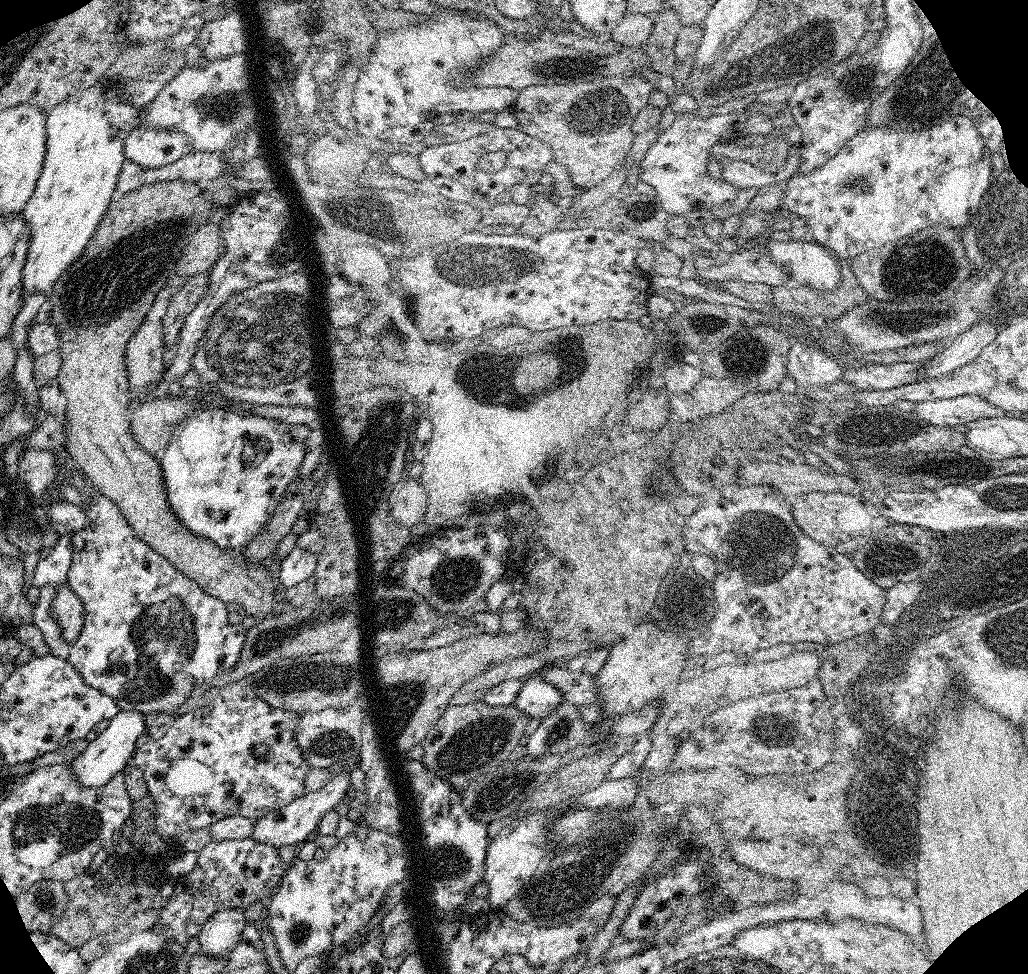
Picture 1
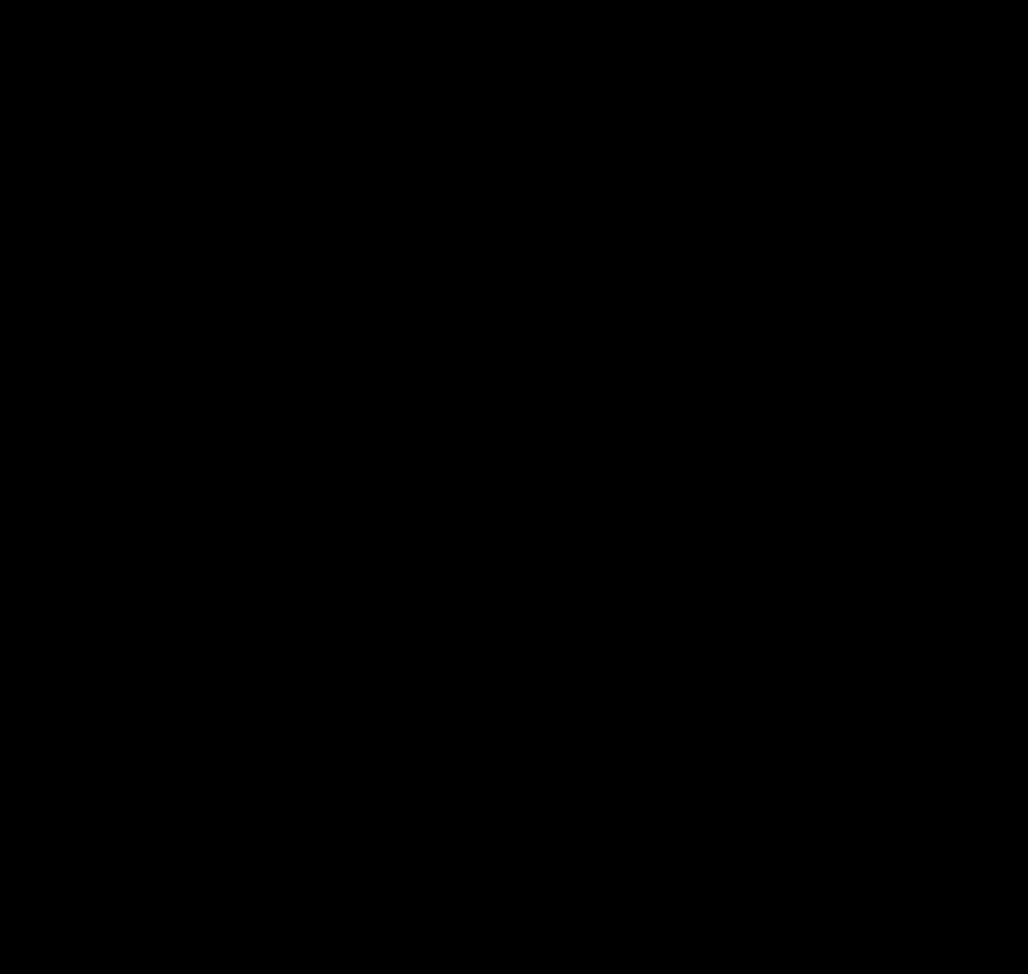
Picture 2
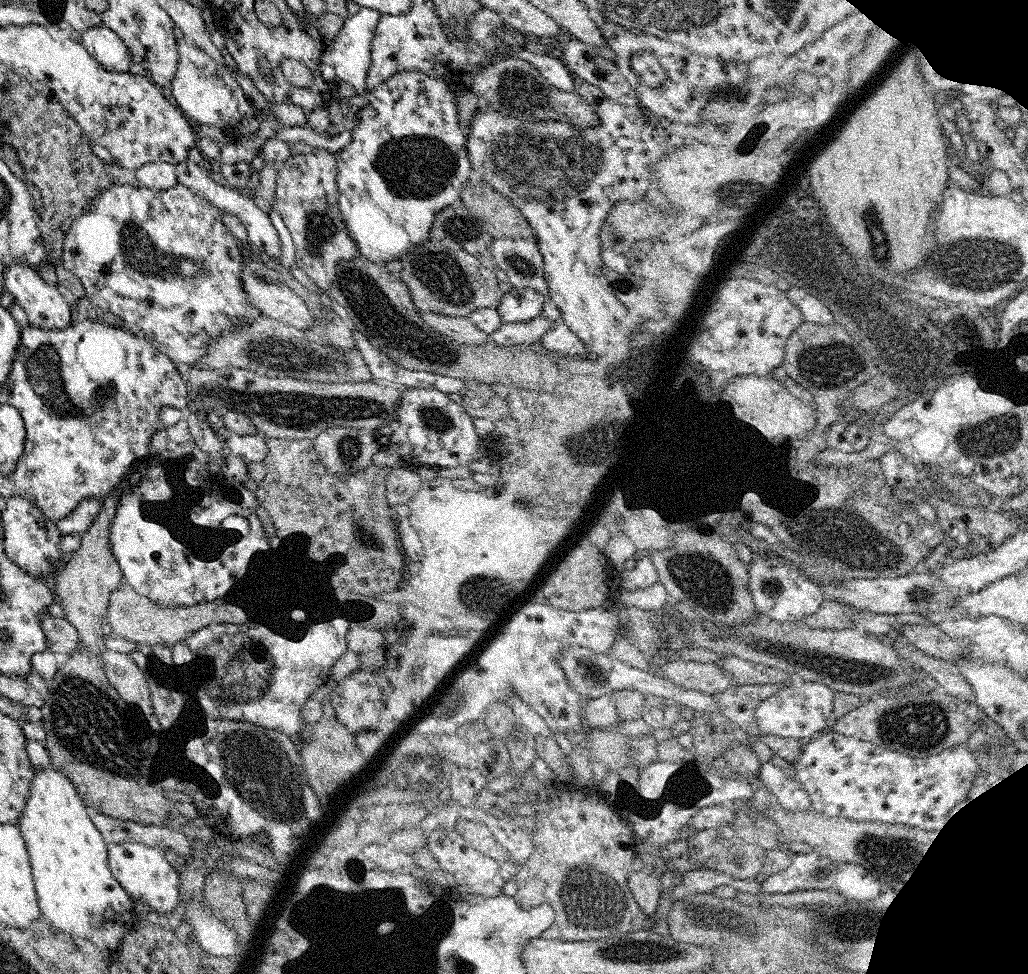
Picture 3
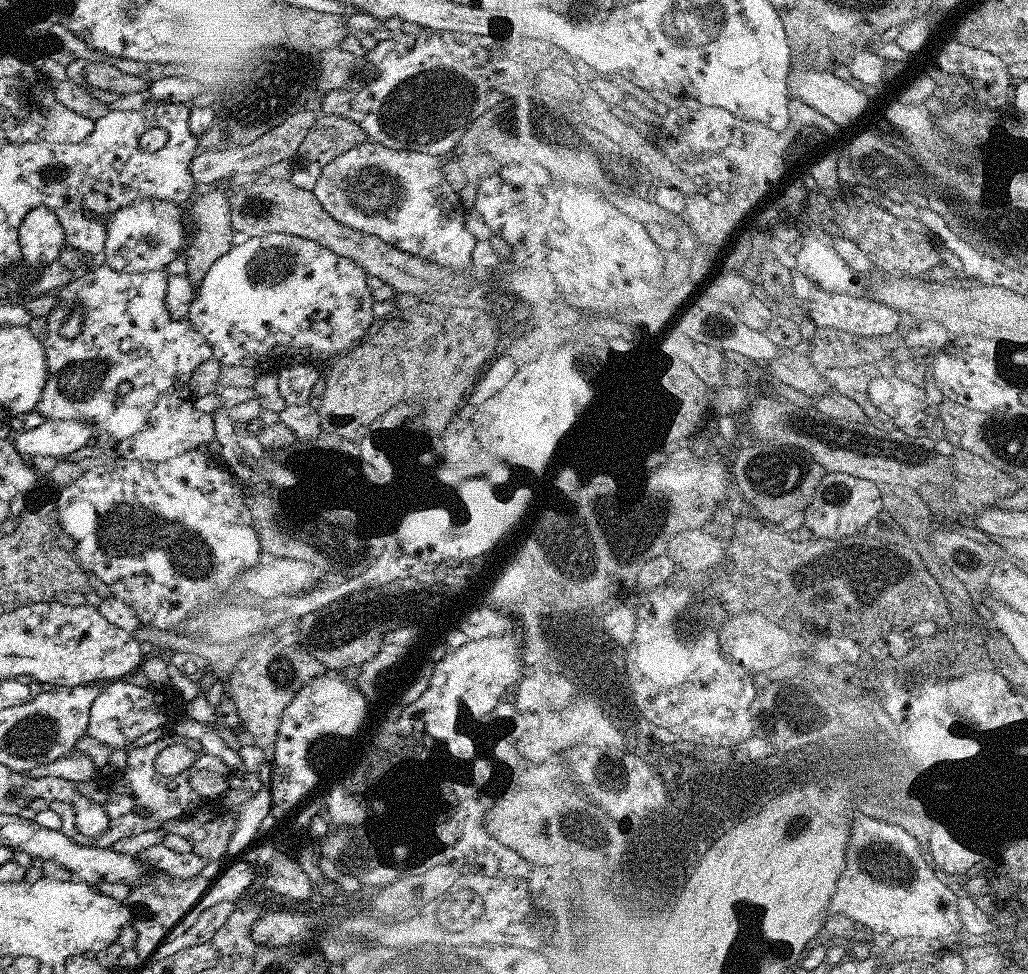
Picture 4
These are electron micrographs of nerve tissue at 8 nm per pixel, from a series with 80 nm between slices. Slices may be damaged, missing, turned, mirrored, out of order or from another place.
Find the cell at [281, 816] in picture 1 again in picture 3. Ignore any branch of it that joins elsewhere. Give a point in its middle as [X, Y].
[259, 226]

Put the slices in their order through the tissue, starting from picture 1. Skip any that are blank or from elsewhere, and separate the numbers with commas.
1, 3, 4

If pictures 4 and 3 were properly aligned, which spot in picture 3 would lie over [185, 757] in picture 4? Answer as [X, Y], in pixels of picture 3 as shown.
[274, 83]

